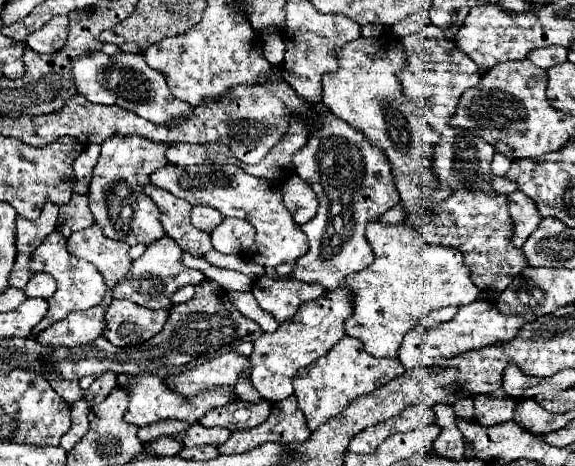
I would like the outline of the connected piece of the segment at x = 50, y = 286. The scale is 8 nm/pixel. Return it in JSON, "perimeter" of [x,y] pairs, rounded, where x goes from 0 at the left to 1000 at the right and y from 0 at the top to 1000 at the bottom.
{"perimeter":[[[63,588],[42,618],[45,639],[80,639],[90,635],[90,627],[97,627],[97,609],[83,588]]]}

